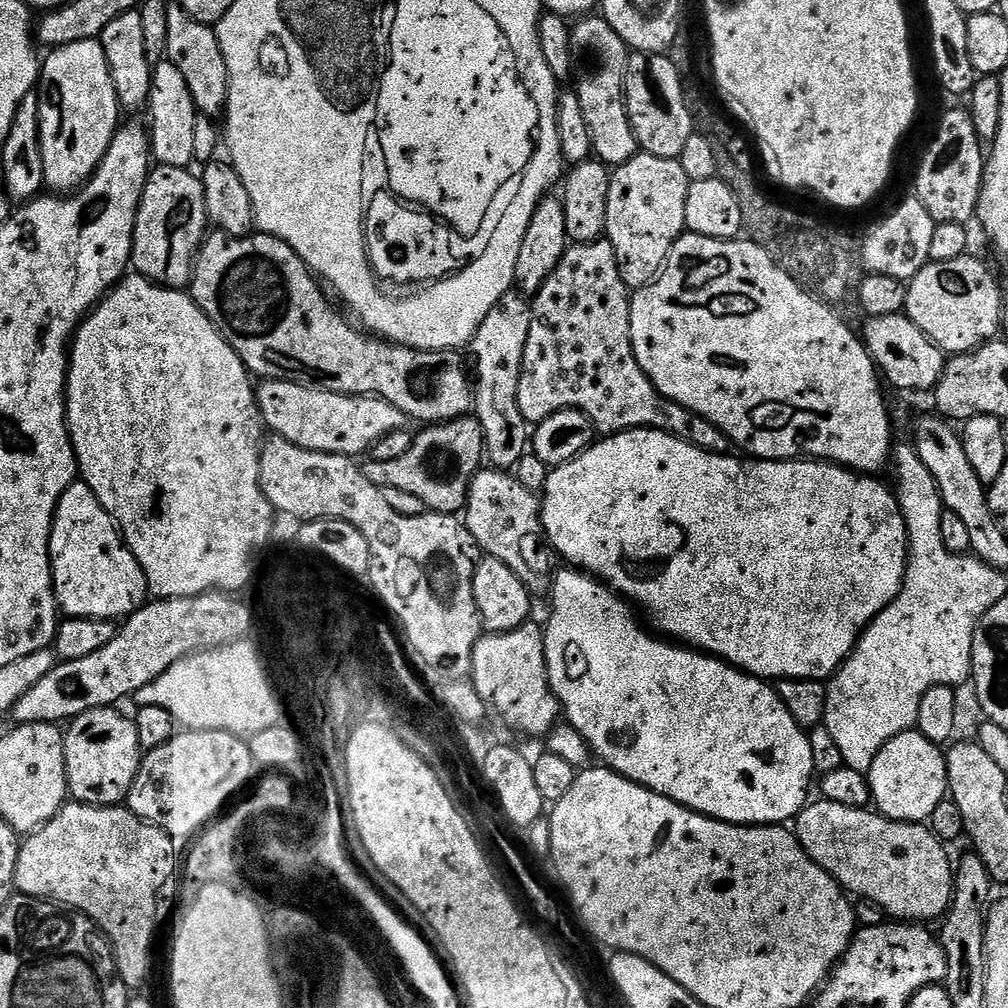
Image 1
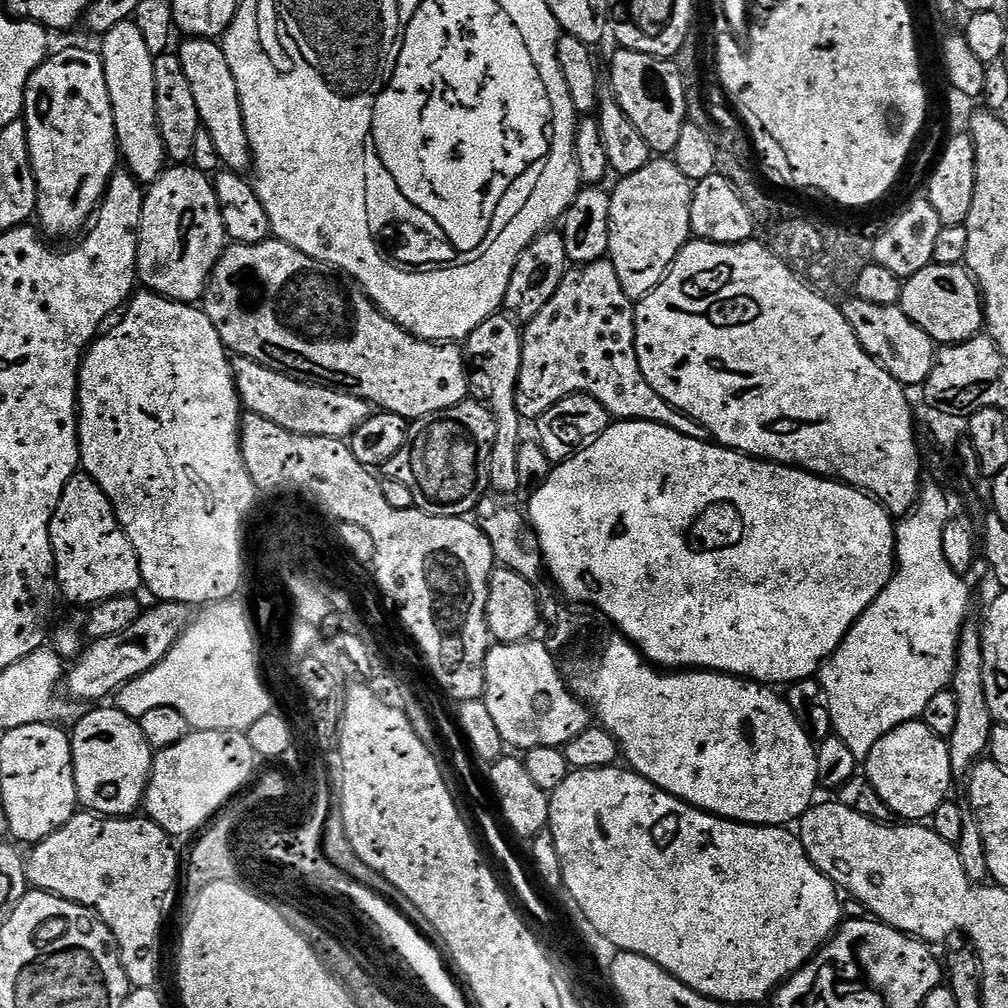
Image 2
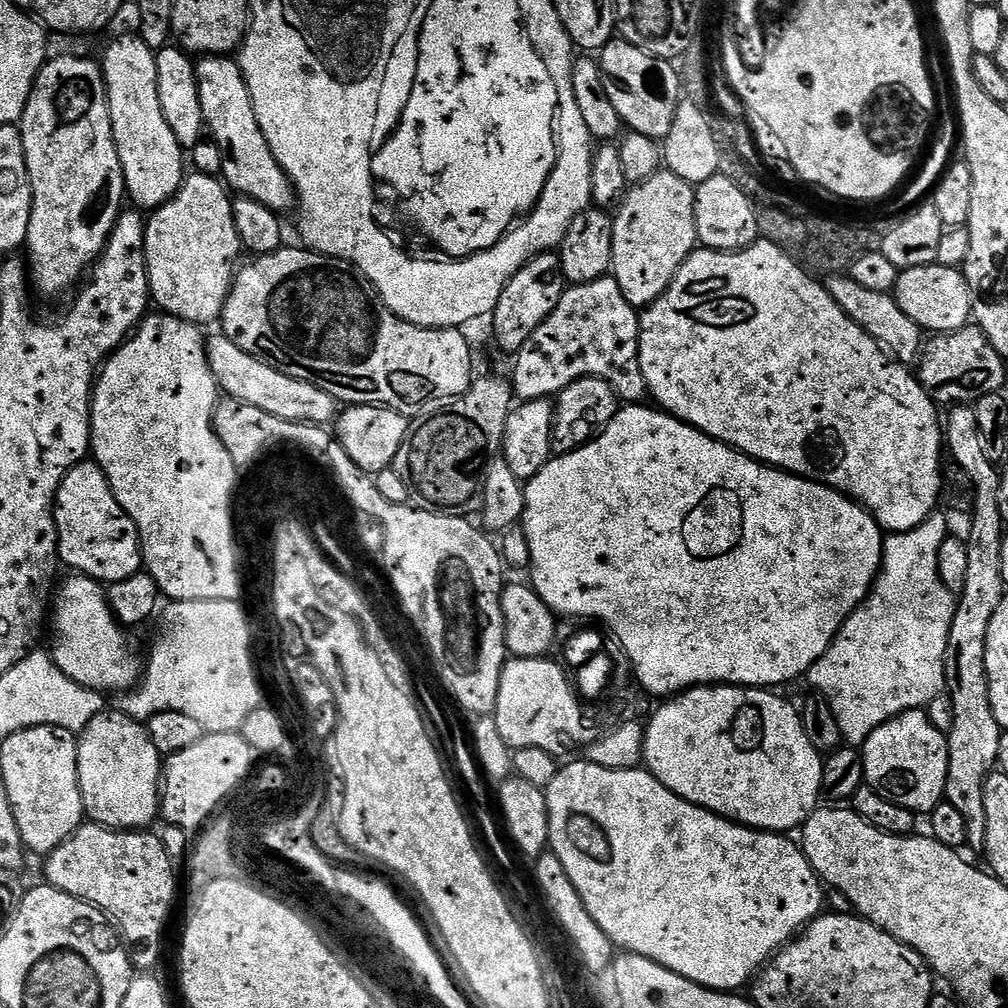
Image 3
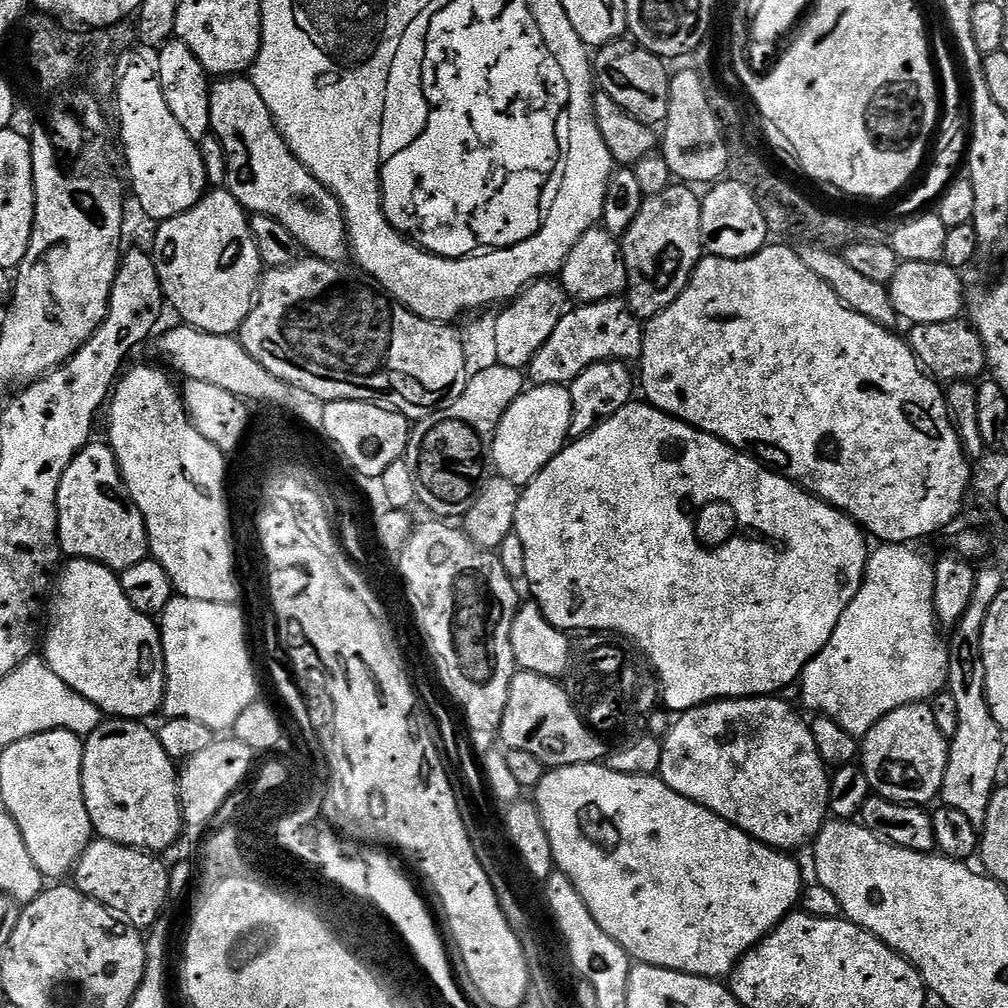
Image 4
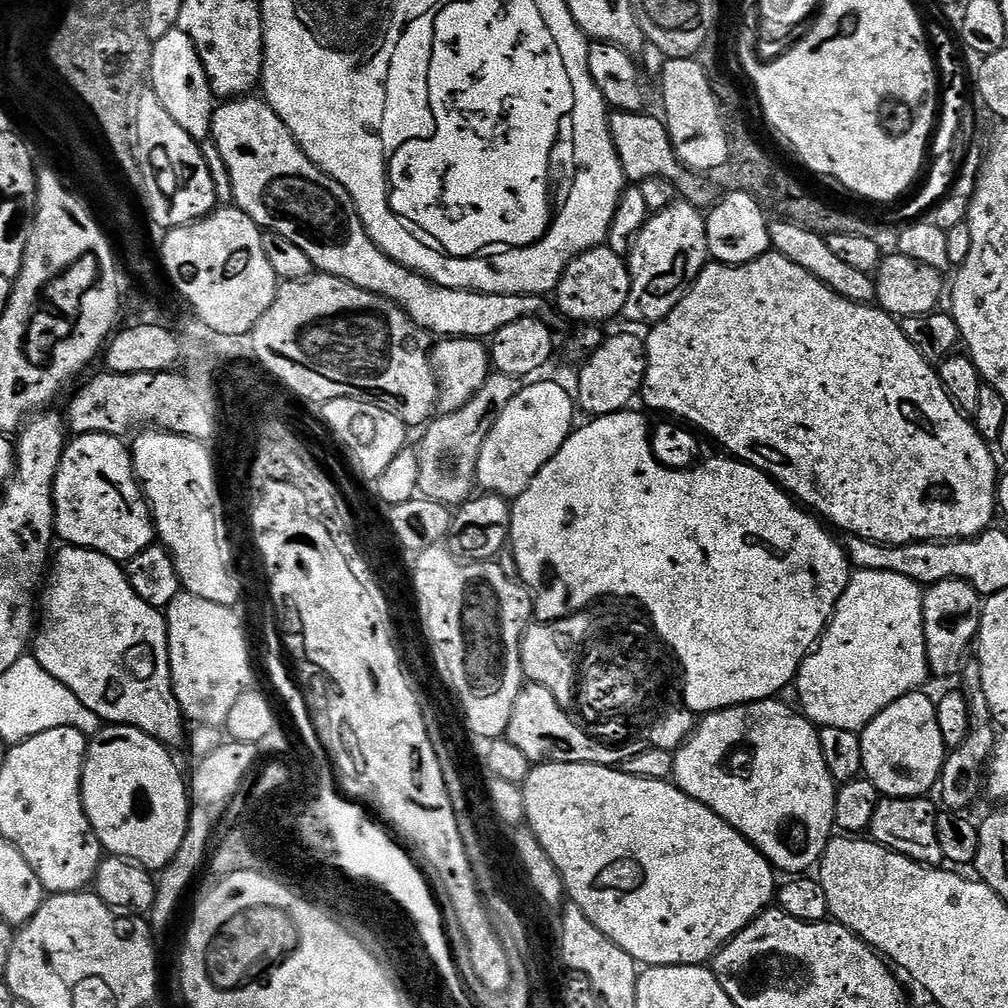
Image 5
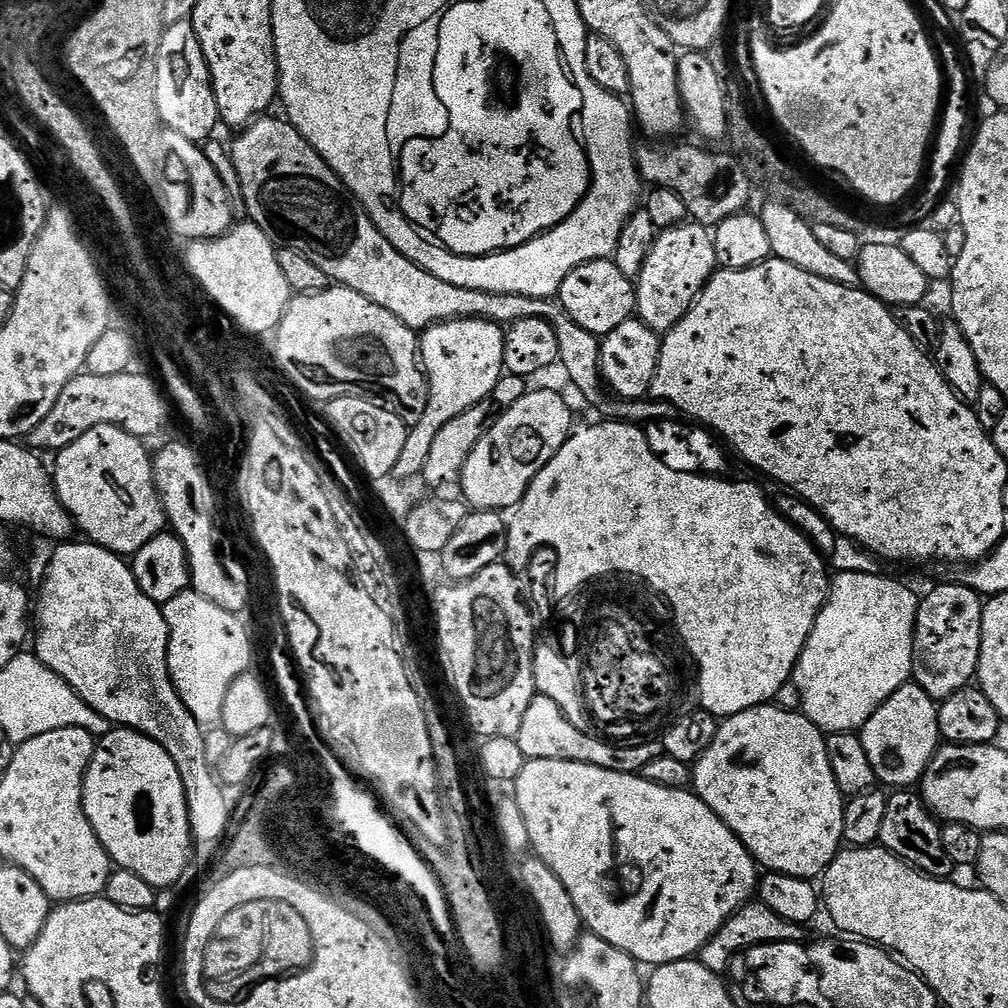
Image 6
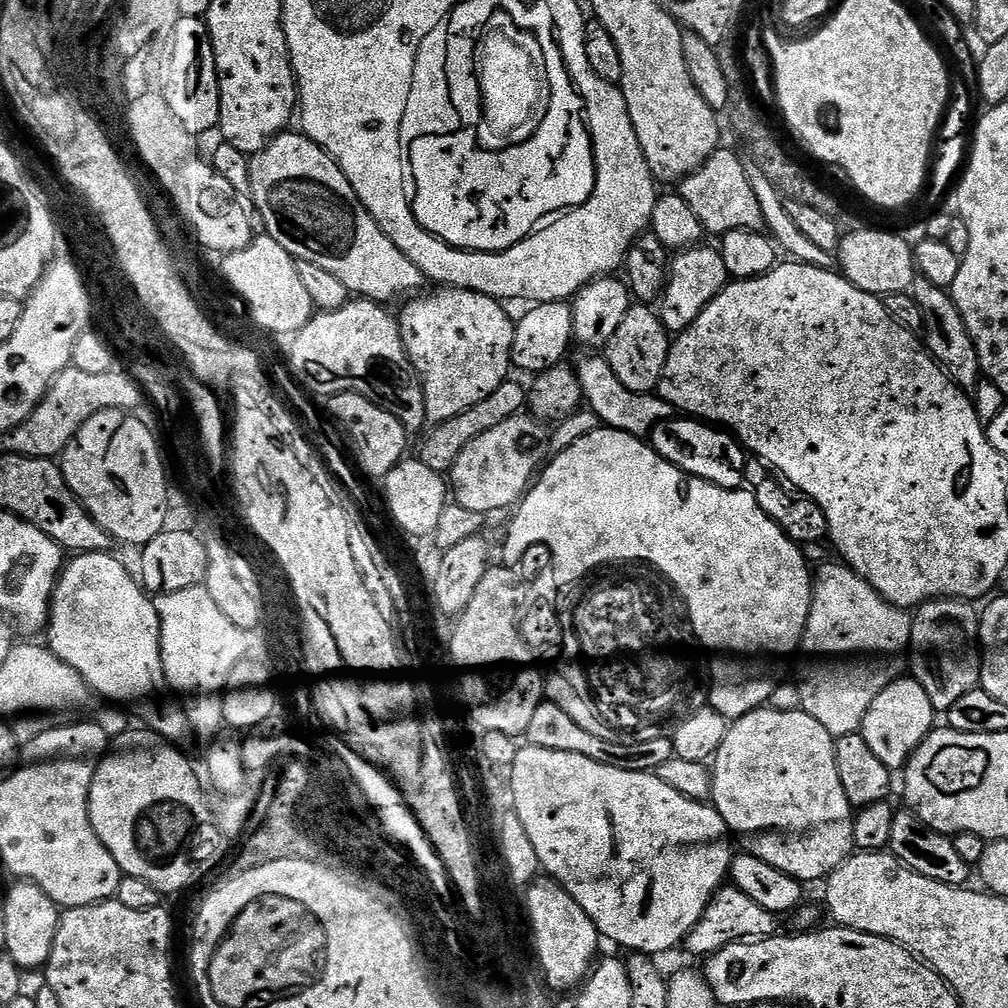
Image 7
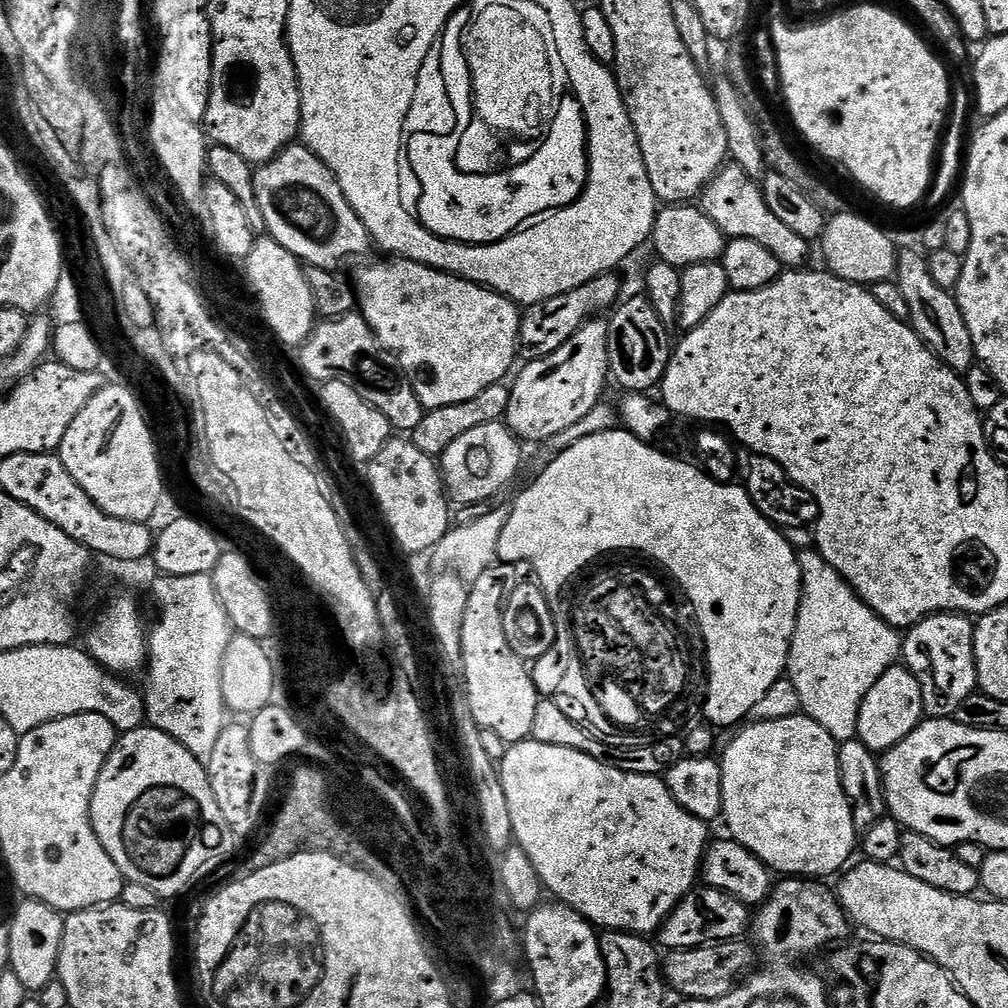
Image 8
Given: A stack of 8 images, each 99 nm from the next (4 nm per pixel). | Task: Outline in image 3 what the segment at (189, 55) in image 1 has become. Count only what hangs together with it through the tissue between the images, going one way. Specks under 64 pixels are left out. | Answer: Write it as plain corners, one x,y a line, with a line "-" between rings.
206,56
197,59
195,65
204,123
211,139
222,150
222,179
225,185
241,197
262,202
262,206
277,214
284,214
287,208
295,209
298,204
295,187
282,170
278,158
274,158
258,126
258,114
254,114
250,90
239,63
228,56

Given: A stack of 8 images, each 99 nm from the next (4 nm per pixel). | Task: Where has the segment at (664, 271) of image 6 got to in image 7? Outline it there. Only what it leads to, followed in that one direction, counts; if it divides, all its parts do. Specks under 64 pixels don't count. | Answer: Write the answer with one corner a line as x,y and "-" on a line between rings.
697,246
677,251
671,257
666,273
666,283
658,301
658,315
664,329
670,334
685,332
690,325
718,298
718,294
730,282
726,262
722,262
719,247

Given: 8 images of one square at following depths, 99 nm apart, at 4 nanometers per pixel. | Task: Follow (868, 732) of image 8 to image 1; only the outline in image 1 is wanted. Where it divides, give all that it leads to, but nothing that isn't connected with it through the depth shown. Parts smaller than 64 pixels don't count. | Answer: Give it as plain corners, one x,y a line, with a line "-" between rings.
918,730
890,738
890,742
878,750
878,758
874,758
874,766
870,766
866,775
875,811
888,820
900,820
903,824
928,821
938,802
948,796
948,757
941,745
930,742

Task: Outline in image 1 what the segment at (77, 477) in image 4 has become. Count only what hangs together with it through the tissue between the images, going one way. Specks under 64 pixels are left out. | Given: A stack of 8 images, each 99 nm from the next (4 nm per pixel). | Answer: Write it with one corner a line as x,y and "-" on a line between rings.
83,482
71,484
56,504
48,552
52,556
52,585
59,611
65,617
123,621
149,599
142,566
124,543
116,521

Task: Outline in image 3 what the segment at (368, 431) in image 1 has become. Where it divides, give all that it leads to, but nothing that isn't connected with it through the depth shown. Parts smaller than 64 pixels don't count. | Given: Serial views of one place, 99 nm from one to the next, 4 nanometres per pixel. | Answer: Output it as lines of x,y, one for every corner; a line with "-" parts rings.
217,334
213,340
211,337
207,341
207,345
208,363
212,365
214,378
225,397
258,406
258,410
266,410
266,414
274,414
274,418
282,418
295,424
328,426
337,419
337,400
318,385
290,378
285,372
274,370
274,366
242,350
229,336

